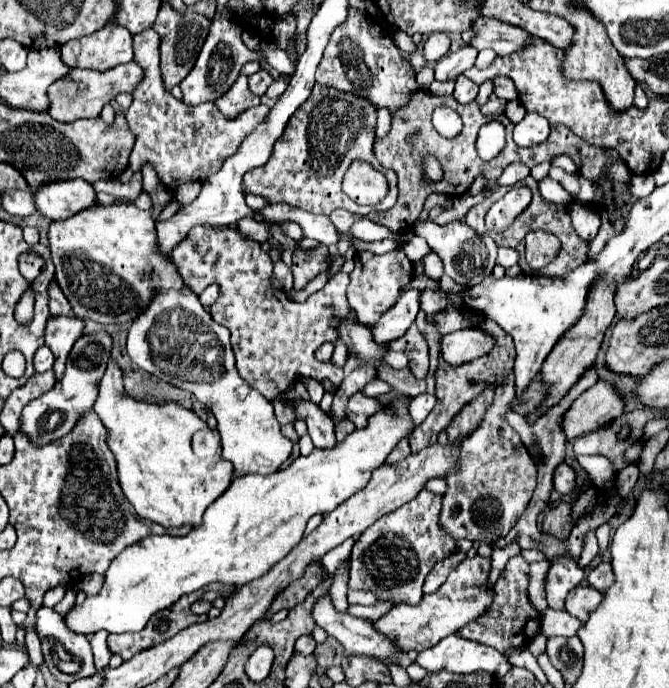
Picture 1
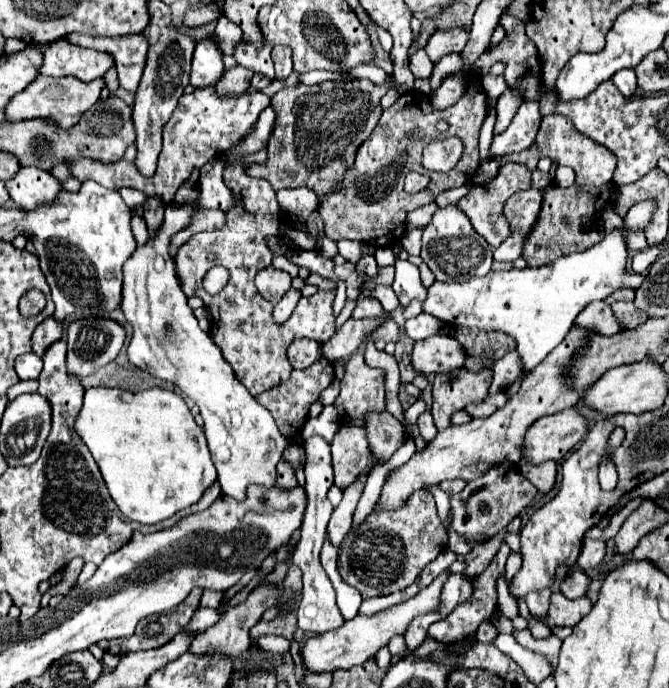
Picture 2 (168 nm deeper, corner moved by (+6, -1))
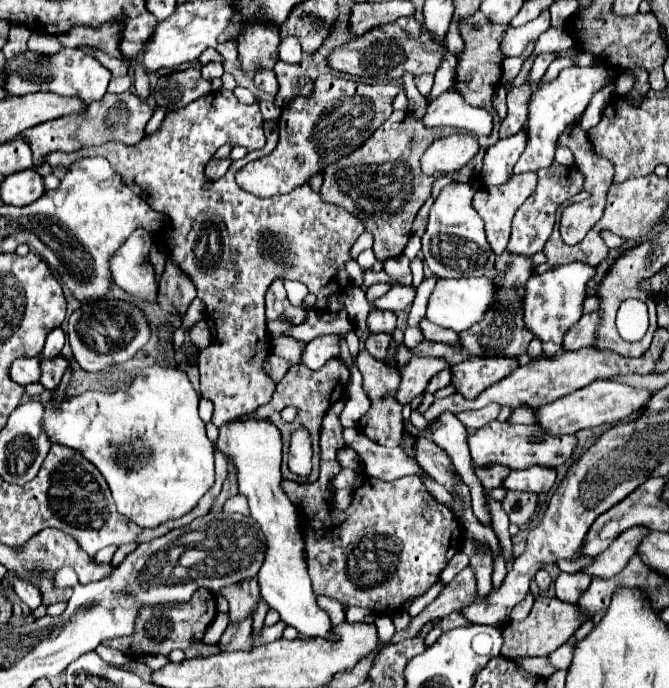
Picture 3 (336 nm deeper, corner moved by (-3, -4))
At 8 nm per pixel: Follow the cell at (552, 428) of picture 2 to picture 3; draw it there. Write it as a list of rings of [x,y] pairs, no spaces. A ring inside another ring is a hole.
[[[490,421],[488,425],[476,429],[468,435],[468,447],[472,455],[472,463],[488,469],[492,465],[504,465],[508,469],[526,469],[530,465],[542,465],[542,467],[558,467],[566,463],[566,459],[572,455],[576,447],[574,435],[560,435],[560,437],[546,437],[540,443],[532,443],[528,437],[536,433],[538,429],[534,425],[508,425],[500,421]]]

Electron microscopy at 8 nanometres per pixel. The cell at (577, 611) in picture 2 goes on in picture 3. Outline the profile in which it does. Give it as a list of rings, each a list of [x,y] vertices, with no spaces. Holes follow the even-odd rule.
[[[540,593],[534,601],[534,607],[530,615],[524,621],[508,621],[502,625],[502,637],[504,645],[500,655],[506,659],[520,659],[520,657],[548,657],[552,651],[556,651],[560,645],[564,645],[574,631],[582,625],[584,619],[580,619],[580,613],[576,611],[576,605],[558,601],[550,593]]]

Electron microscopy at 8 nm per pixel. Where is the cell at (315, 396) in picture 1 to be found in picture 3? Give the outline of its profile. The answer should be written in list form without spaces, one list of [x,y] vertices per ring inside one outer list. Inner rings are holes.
[[[344,429],[344,439],[346,445],[352,447],[364,461],[364,471],[380,481],[394,481],[398,477],[404,475],[422,475],[422,467],[416,465],[416,459],[408,457],[404,453],[404,449],[394,447],[380,447],[374,441],[370,441],[368,437],[364,437],[364,433],[360,433],[358,429]]]

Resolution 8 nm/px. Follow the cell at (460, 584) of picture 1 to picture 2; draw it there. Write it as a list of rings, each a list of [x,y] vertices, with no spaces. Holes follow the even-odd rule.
[[[445,570],[411,600],[391,606],[373,616],[355,616],[353,620],[347,620],[341,628],[337,628],[333,632],[325,632],[315,638],[309,638],[301,652],[307,668],[311,672],[333,672],[337,668],[351,668],[351,666],[357,666],[357,664],[373,658],[383,646],[389,644],[389,640],[393,636],[403,636],[407,632],[407,624],[411,624],[419,614],[429,614],[431,610],[439,608],[439,590],[443,590],[443,582],[447,582],[449,576],[451,576],[451,572]]]

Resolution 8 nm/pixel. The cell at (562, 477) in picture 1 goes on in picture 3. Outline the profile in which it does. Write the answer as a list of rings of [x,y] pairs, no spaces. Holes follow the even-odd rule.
[[[528,467],[510,471],[508,477],[504,477],[504,489],[512,491],[532,491],[532,493],[548,493],[550,487],[556,481],[556,471],[550,467]]]

